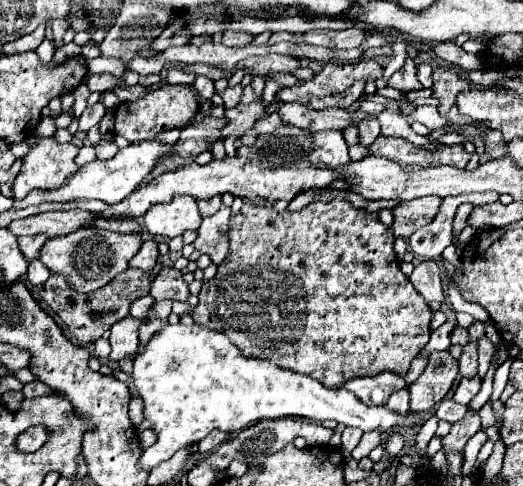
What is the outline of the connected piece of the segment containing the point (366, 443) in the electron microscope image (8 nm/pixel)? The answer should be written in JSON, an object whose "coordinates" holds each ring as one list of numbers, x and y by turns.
{"coordinates":[[379,430,365,432,363,438,361,438,361,444,353,450,351,458,353,458,353,460,361,460,363,456,369,456,369,452,371,452,375,446,379,446,379,442,381,442,381,432]]}

